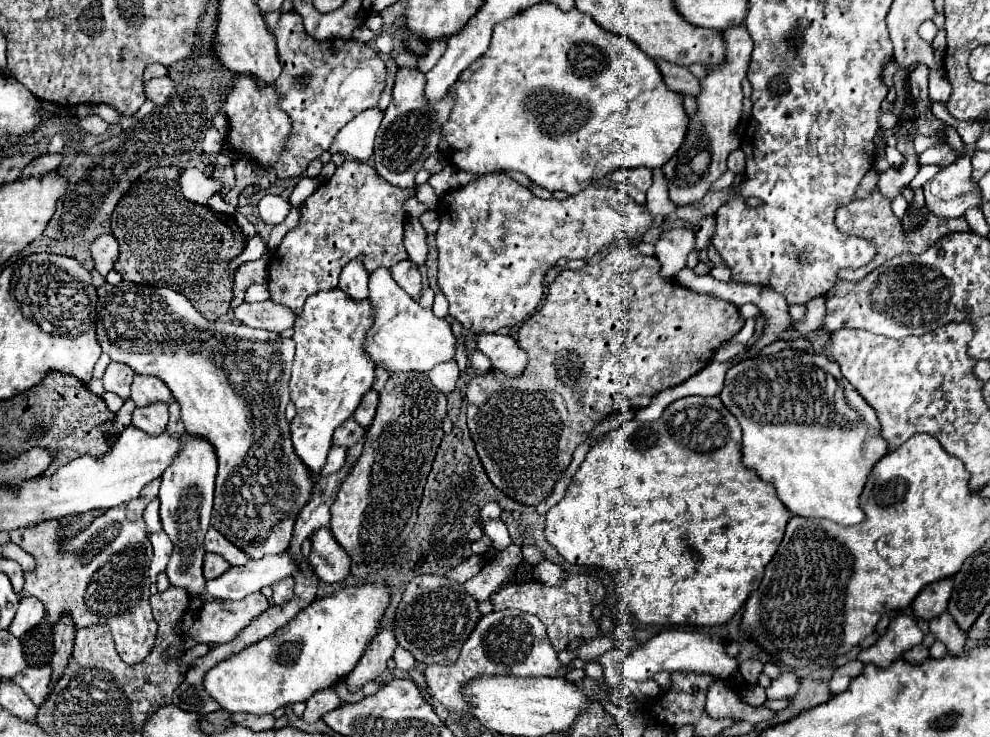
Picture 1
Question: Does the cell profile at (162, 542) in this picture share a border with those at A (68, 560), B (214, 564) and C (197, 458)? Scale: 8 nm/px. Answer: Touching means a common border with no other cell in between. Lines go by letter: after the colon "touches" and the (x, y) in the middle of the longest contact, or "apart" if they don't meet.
A: touches (151, 557)
B: apart
C: touches (172, 547)

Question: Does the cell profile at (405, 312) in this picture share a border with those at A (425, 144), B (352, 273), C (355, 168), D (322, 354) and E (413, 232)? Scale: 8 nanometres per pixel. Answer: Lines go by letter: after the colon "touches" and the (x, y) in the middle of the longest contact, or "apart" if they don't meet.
A: apart
B: touches (368, 285)
C: touches (378, 268)
D: touches (366, 331)
E: apart

